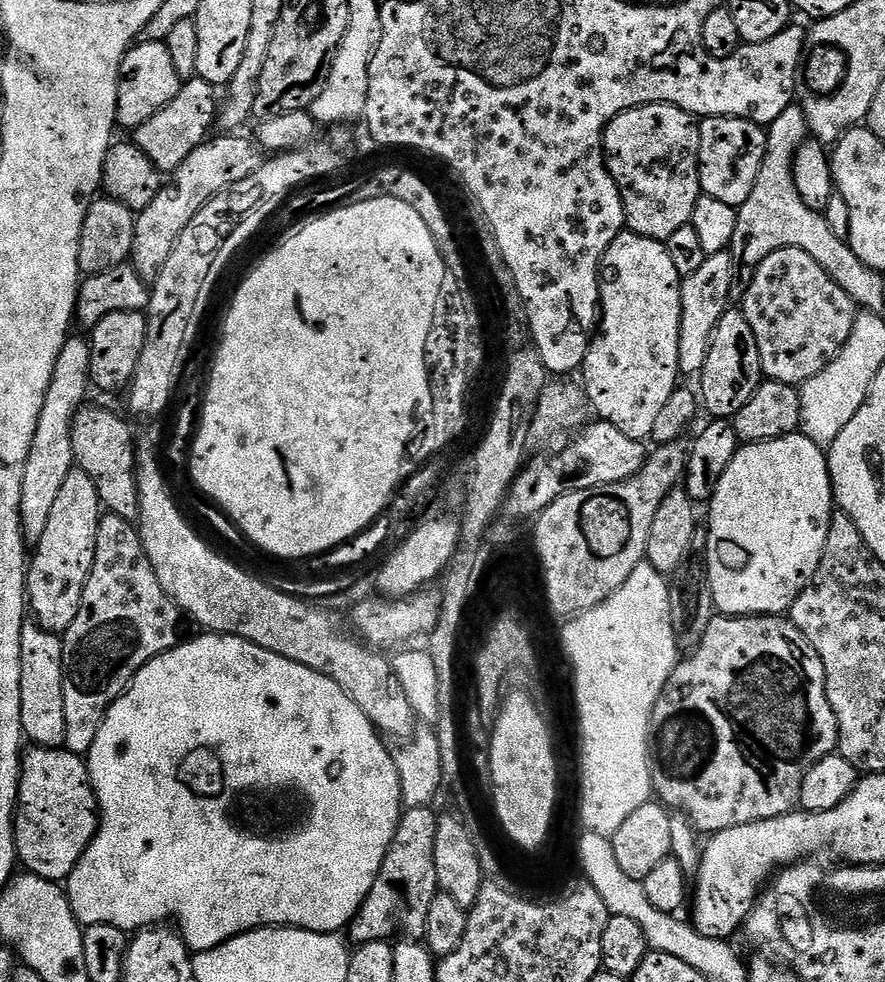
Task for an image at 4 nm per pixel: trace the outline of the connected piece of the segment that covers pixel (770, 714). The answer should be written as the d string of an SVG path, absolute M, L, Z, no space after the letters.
M718 614L706 628L706 634L699 646L692 649L676 665L670 674L652 715L652 731L654 733L654 763L652 765L652 787L659 803L683 814L691 820L697 833L711 834L730 830L730 826L746 826L750 822L769 820L785 816L800 803L802 778L822 758L833 755L840 743L838 722L834 718L834 710L830 706L830 698L826 694L826 670L822 666L822 658L818 658L818 650L810 646L810 642L792 624L791 619L780 614L767 616L725 616Z

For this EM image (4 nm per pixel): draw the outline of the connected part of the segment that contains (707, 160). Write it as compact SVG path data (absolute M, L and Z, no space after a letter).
M706 116L699 121L700 125L700 191L710 198L718 198L718 202L726 202L726 206L739 210L741 206L750 198L750 194L754 190L754 182L758 182L758 170L762 170L762 158L766 154L766 142L768 141L767 131L761 125L743 120L742 118L734 118L733 116Z

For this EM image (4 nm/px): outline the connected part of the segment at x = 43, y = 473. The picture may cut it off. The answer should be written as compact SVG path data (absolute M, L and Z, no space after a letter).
M70 338L62 346L62 354L58 354L58 362L54 362L54 378L50 378L50 390L46 390L46 398L42 402L42 414L38 414L38 430L34 430L34 442L30 442L30 454L26 454L26 474L22 474L22 502L20 503L20 529L24 532L25 541L36 546L46 534L46 525L50 522L50 509L66 482L66 478L74 470L74 446L72 445L72 423L76 413L85 407L84 400L90 393L90 346L88 340Z

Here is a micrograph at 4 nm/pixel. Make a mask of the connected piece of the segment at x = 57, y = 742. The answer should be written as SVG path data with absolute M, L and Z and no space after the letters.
M26 622L20 635L22 666L22 730L38 748L62 748L66 738L66 713L63 705L63 639L36 622Z

